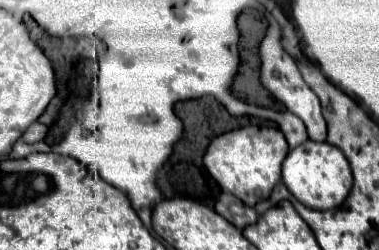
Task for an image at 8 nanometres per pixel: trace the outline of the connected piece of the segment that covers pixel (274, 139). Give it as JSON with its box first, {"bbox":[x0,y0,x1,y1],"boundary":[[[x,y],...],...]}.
{"bbox":[203,125,287,207],"boundary":[[[249,125],[249,127],[239,127],[233,131],[227,131],[219,137],[215,137],[209,147],[203,153],[203,167],[209,171],[209,175],[217,181],[217,185],[223,191],[233,193],[237,199],[241,199],[245,205],[253,207],[257,201],[267,199],[271,189],[275,187],[275,183],[279,183],[281,179],[281,161],[287,155],[287,141],[283,137],[283,133],[277,127],[257,127],[257,125]]]}

